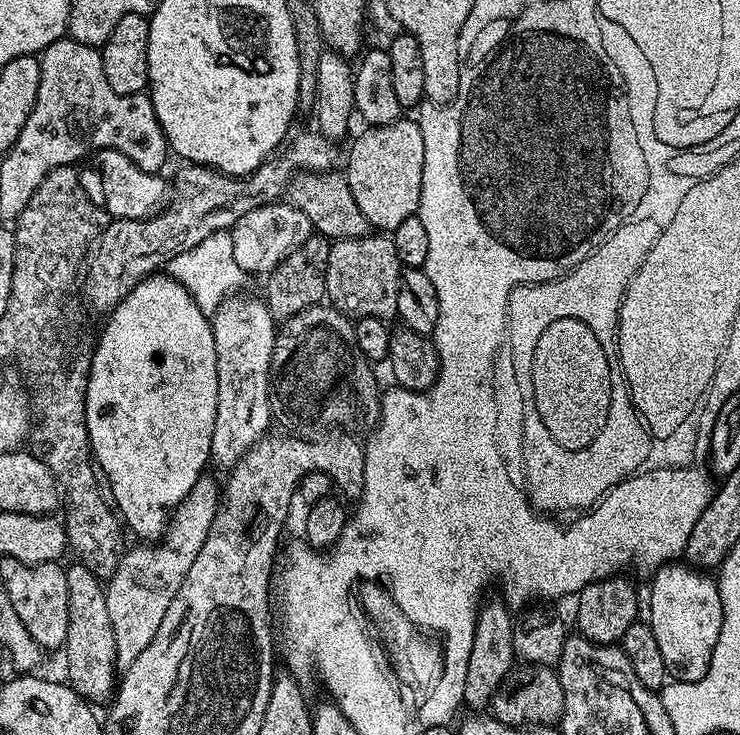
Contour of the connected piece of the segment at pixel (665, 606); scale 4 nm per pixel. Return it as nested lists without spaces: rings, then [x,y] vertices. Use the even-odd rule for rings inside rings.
[[[669,562],[655,569],[653,576],[656,577],[652,580],[648,600],[646,596],[646,622],[654,630],[664,664],[673,677],[677,676],[677,681],[701,683],[712,667],[714,646],[720,643],[724,621],[719,583],[684,562]]]

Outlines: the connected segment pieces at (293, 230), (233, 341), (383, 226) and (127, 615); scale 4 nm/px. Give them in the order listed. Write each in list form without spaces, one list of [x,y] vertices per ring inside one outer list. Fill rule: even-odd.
[[[277,200],[260,205],[244,214],[230,229],[234,262],[246,274],[267,274],[290,253],[304,245],[313,232],[310,218],[291,204]]]
[[[236,299],[223,300],[210,316],[218,370],[218,414],[214,418],[210,460],[223,470],[231,470],[266,435],[268,424],[273,423],[268,401],[268,371],[278,324],[263,299]]]
[[[401,118],[393,124],[378,124],[363,129],[365,132],[352,144],[348,152],[346,175],[350,194],[358,202],[358,210],[366,214],[366,222],[376,230],[391,230],[402,226],[406,218],[420,211],[422,194],[422,166],[424,143],[422,130],[415,119]]]
[[[208,474],[201,475],[198,482],[182,498],[177,508],[172,509],[168,517],[168,527],[165,528],[162,539],[151,546],[129,547],[123,553],[114,570],[114,574],[106,580],[106,610],[110,610],[110,626],[114,628],[114,646],[116,647],[116,666],[123,670],[132,665],[134,658],[150,646],[154,634],[158,634],[158,626],[162,624],[162,617],[166,614],[170,602],[174,602],[174,594],[178,594],[178,586],[186,578],[190,566],[194,566],[194,558],[198,558],[198,550],[202,550],[202,542],[206,542],[206,534],[210,534],[210,526],[216,517],[218,507],[218,484],[208,477]]]

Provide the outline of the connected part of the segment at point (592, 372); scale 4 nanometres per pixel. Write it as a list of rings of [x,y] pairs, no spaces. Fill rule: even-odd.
[[[580,319],[552,322],[538,340],[532,363],[532,401],[536,416],[564,449],[576,452],[588,448],[604,428],[612,401],[613,371],[608,360],[599,333]]]

